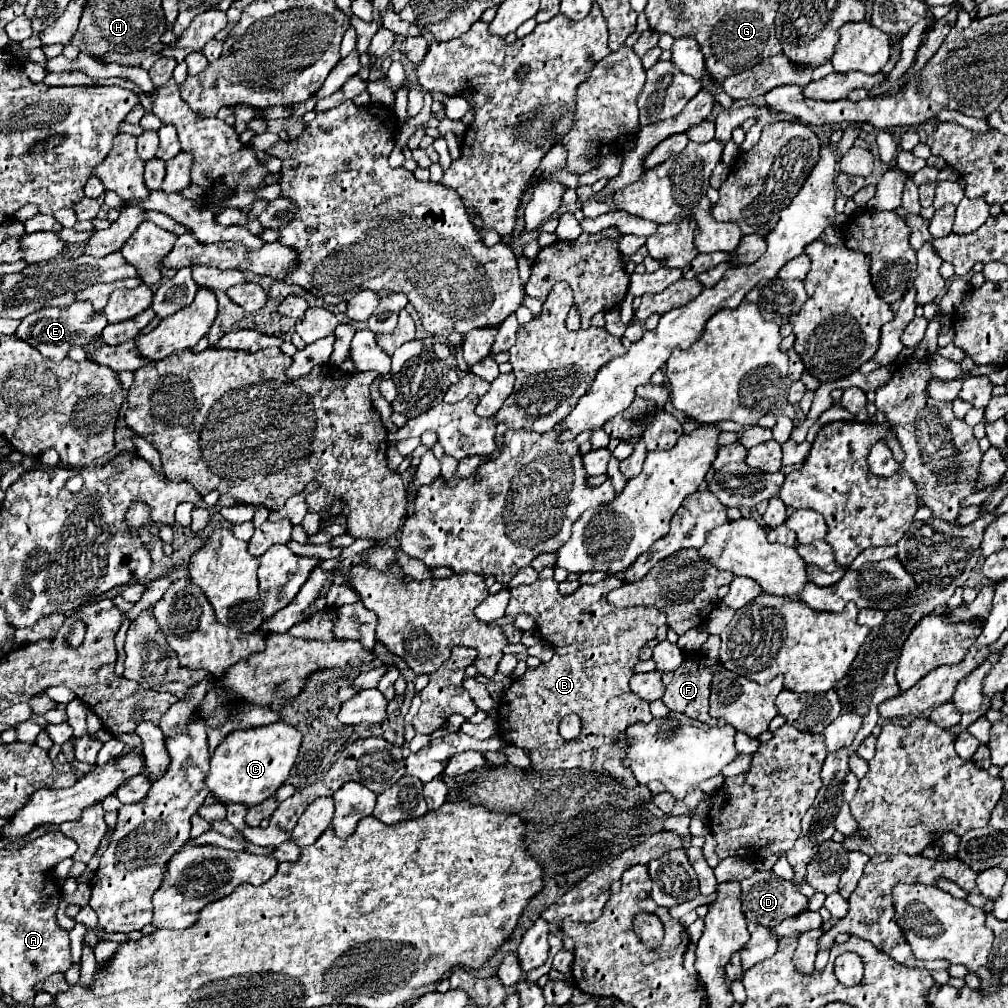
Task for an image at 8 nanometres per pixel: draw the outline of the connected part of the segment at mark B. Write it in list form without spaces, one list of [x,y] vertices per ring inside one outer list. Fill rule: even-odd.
[[[607,577],[597,585],[581,585],[575,593],[561,595],[555,579],[537,579],[531,585],[511,589],[505,615],[529,613],[539,627],[541,639],[553,647],[555,655],[549,663],[541,663],[537,669],[529,667],[505,689],[497,705],[497,723],[505,743],[517,745],[529,753],[533,769],[585,769],[613,777],[623,787],[635,789],[639,783],[631,777],[631,769],[623,765],[623,745],[619,745],[619,733],[637,721],[651,721],[653,715],[649,711],[649,701],[643,701],[629,689],[629,679],[633,677],[633,667],[639,663],[639,649],[655,637],[655,631],[667,623],[667,617],[663,611],[653,607],[617,609],[609,605],[605,595],[621,585],[623,582],[619,579]],[[569,713],[581,717],[581,735],[573,741],[565,741],[557,729],[561,719]]]

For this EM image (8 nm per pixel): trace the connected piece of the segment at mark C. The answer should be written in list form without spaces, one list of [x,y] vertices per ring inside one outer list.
[[[279,721],[265,727],[233,731],[223,739],[211,757],[211,769],[205,777],[209,793],[223,805],[241,803],[245,807],[259,805],[261,801],[275,795],[275,791],[285,783],[295,757],[299,753],[301,733]]]

